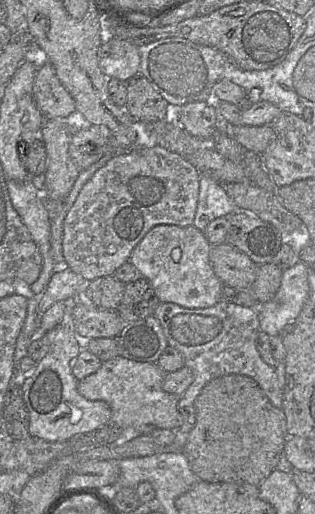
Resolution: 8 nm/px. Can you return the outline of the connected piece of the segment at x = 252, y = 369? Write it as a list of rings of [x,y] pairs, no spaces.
[[[223,298],[208,308],[185,308],[174,303],[160,302],[153,315],[160,322],[168,346],[177,349],[183,356],[185,366],[193,372],[193,382],[178,399],[178,410],[182,416],[179,431],[187,434],[195,425],[195,400],[203,387],[212,379],[225,374],[240,374],[254,379],[269,401],[282,408],[281,389],[275,367],[261,358],[256,337],[260,331],[256,308],[238,305]]]

